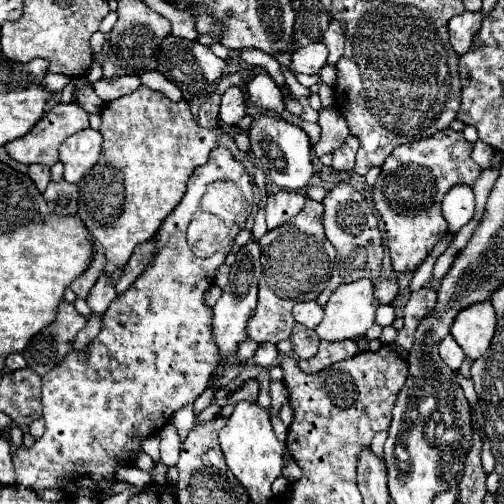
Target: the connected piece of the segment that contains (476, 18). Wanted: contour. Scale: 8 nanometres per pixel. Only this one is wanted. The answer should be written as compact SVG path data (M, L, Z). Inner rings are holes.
M464 11L450 19L450 23L448 23L450 43L458 55L462 55L470 47L472 37L480 29L480 23L482 23L480 11Z

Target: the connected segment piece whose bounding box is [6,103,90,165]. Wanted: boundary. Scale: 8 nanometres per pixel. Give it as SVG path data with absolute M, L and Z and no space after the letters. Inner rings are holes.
M58 103L54 105L46 117L40 119L40 123L36 123L36 127L32 127L32 131L20 139L14 139L12 143L6 145L6 151L10 153L12 159L20 161L20 163L44 163L44 165L54 165L58 161L58 149L60 145L74 133L82 131L84 127L88 127L88 117L90 113L84 107L78 107L76 103Z

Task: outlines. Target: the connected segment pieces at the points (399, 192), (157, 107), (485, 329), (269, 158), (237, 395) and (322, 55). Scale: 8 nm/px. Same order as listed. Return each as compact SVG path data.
M444 129L440 135L396 147L384 161L372 189L372 201L386 223L388 251L396 275L416 271L432 253L434 245L446 237L448 223L440 209L442 197L458 183L472 185L482 173L482 169L470 159L470 153L472 143L468 143L462 133Z
M142 85L136 91L104 105L100 133L104 135L102 157L78 183L78 217L84 221L92 237L102 245L108 259L104 273L110 276L116 269L122 269L124 263L128 263L136 245L154 237L160 223L186 193L186 183L192 171L208 161L208 155L214 149L218 135L224 133L224 127L216 125L214 129L206 131L196 123L186 101L170 101L160 91Z
M484 301L460 311L452 325L452 337L464 349L466 357L478 359L490 347L494 327L496 327L494 307L490 301Z
M262 109L248 111L248 115L256 117L256 121L250 127L250 145L252 145L254 157L260 161L268 181L276 183L284 191L300 191L314 177L312 143L310 143L308 135L300 127L296 127L288 121L278 121L268 115L260 115L260 113L262 113Z
M251 379L238 391L233 393L228 400L229 404L236 404L238 401L257 401L259 393L259 383L256 379Z
M322 41L310 43L306 47L298 47L292 55L292 69L306 75L318 75L318 71L326 63L326 57L328 57L328 49L324 47Z

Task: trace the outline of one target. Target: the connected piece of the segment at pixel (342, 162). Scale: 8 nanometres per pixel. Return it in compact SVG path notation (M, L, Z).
M348 135L346 141L332 153L334 161L332 161L332 167L338 169L338 171L352 171L354 167L354 159L356 159L356 151L358 151L360 143L354 135Z

